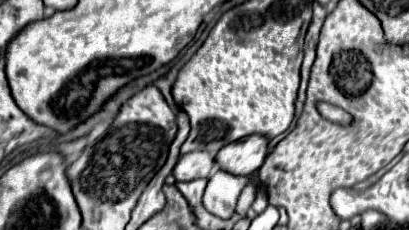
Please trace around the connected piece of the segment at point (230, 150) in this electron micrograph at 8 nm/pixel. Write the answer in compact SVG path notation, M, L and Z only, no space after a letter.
M256 134L224 146L216 154L216 164L220 170L228 174L250 176L262 166L266 154L268 154L268 138Z

